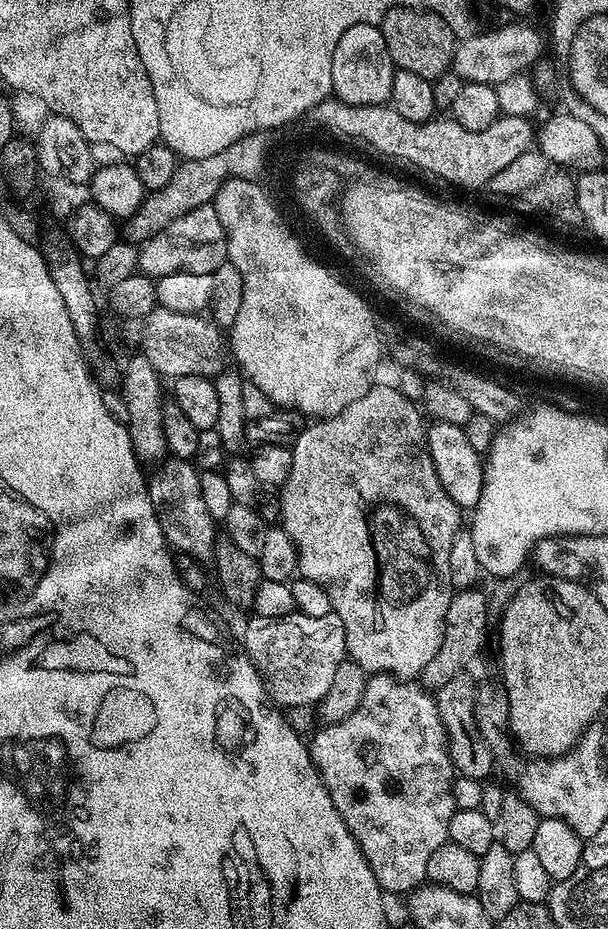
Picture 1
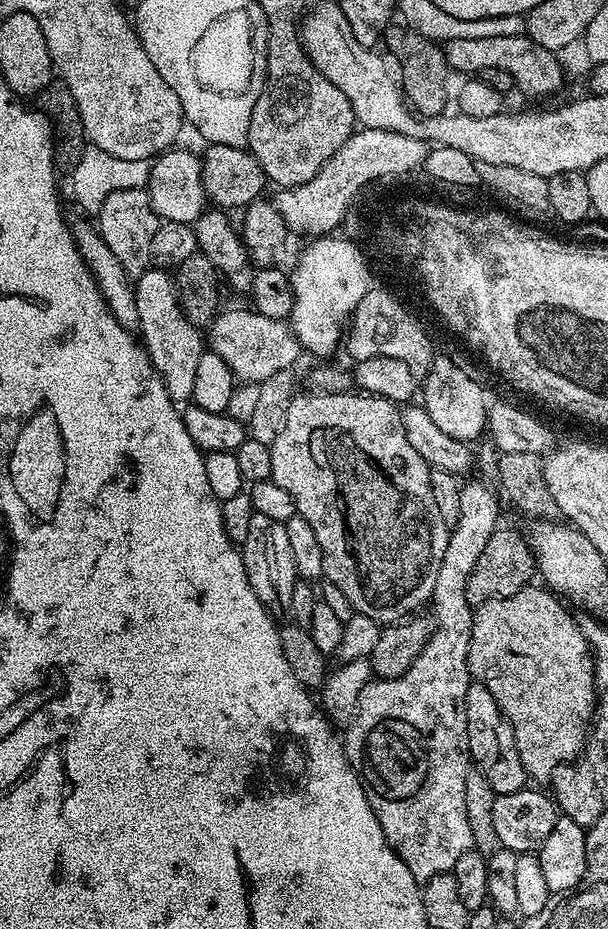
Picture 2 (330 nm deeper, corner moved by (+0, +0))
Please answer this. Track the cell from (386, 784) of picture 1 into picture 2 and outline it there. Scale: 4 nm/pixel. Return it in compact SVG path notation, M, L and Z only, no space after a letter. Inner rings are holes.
M476 480L470 481L469 484L465 483L460 489L458 522L448 533L446 554L442 554L442 570L438 570L438 582L434 582L434 594L430 601L430 615L434 621L434 627L430 638L426 642L422 654L418 654L418 658L410 666L410 670L406 670L406 674L393 680L373 679L366 685L356 707L356 716L351 724L347 725L345 732L348 733L343 733L342 736L344 753L347 754L350 766L355 770L356 776L360 780L362 790L366 794L366 802L370 802L370 810L374 810L374 818L378 818L378 826L382 826L382 834L386 838L386 842L395 850L398 858L402 858L402 862L406 862L410 874L414 874L414 878L418 882L429 880L443 872L451 872L454 862L458 862L458 858L462 858L462 854L471 852L474 848L465 807L466 780L470 771L468 735L466 734L466 690L470 683L468 651L470 650L470 634L472 633L472 617L474 615L473 605L466 602L466 578L470 578L470 574L474 570L474 562L478 562L478 554L482 554L486 542L490 542L490 534L494 534L494 530L500 523L500 504L496 501L495 494L486 485L479 484Z

